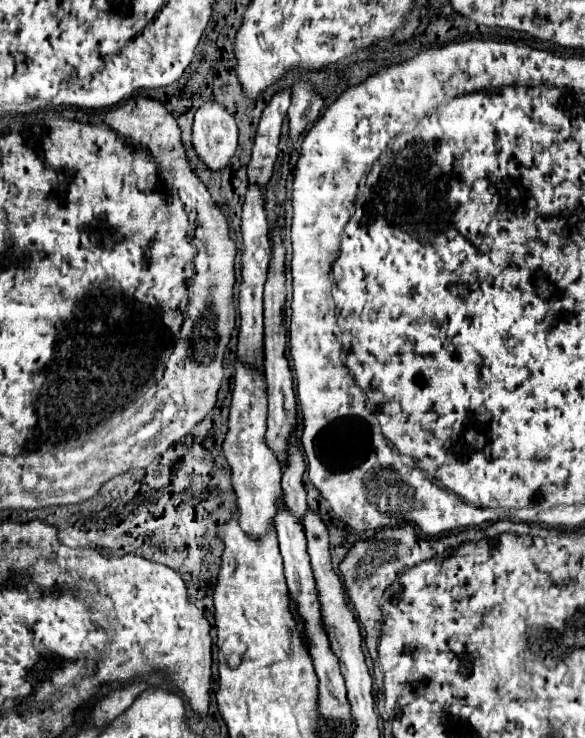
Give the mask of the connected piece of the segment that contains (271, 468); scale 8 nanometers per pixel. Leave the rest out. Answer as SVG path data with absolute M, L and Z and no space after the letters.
M236 360L236 386L232 390L232 404L230 404L230 420L228 420L228 434L224 440L224 456L232 466L232 486L238 496L240 506L240 528L244 534L260 540L268 526L274 524L276 514L282 502L282 468L276 464L272 452L264 444L266 432L266 418L268 418L268 392L266 392L266 376L248 368L244 362Z

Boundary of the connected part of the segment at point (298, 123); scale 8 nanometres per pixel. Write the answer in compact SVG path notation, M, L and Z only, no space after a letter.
M296 82L292 86L292 104L288 110L288 120L290 120L290 142L294 144L300 134L310 128L316 118L320 116L324 100L314 92L310 82Z

